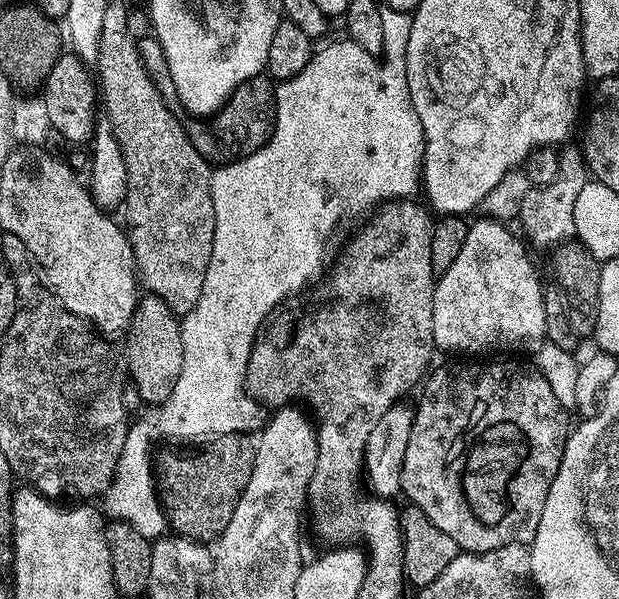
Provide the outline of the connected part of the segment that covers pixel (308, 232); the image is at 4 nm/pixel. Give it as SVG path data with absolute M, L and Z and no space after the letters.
M342 37L339 43L319 46L296 77L281 80L275 86L274 130L270 140L256 153L223 163L211 174L212 209L216 213L214 248L200 301L180 319L184 365L170 400L151 410L154 412L146 428L130 428L114 484L104 499L105 514L110 514L111 520L135 525L166 523L152 459L150 463L150 439L209 441L216 433L261 432L264 408L246 390L246 366L254 338L284 301L293 300L290 298L300 294L306 283L321 273L326 263L326 246L341 219L365 216L387 201L413 196L413 191L419 190L423 143L420 117L416 117L406 80L405 46L387 46L381 59L360 49L349 37Z

